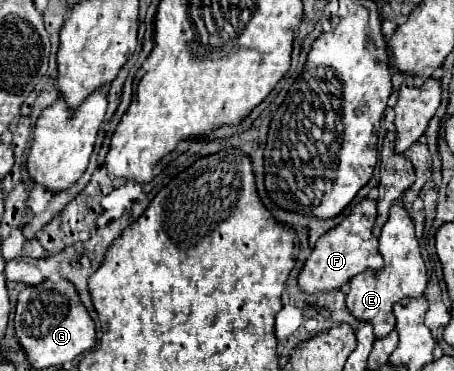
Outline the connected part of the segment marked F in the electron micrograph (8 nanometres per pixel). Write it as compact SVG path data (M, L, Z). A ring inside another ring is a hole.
M362 199L352 213L332 231L322 235L312 249L308 261L304 263L300 275L298 275L298 285L304 293L316 295L316 293L330 293L336 289L342 289L354 275L372 269L380 271L382 269L382 259L378 253L378 239L372 235L372 227L376 221L376 203L372 199Z

